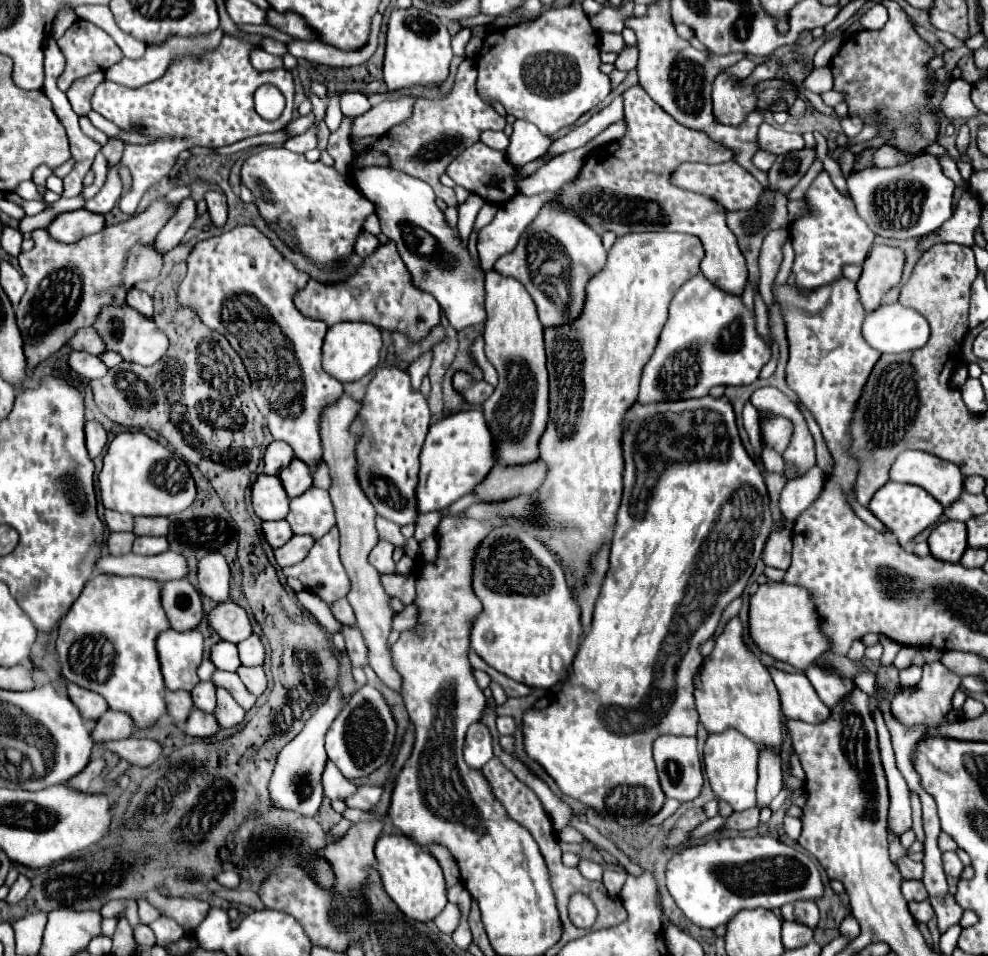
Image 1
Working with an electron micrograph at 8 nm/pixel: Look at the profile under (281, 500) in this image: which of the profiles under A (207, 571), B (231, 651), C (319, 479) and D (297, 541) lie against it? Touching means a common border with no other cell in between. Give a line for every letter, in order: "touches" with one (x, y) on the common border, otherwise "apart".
A: apart
B: apart
C: apart
D: apart

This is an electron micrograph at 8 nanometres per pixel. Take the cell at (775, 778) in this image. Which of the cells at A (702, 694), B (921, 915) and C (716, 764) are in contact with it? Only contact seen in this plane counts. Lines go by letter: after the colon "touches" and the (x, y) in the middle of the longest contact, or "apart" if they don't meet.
A: touches (770, 746)
B: apart
C: touches (757, 778)

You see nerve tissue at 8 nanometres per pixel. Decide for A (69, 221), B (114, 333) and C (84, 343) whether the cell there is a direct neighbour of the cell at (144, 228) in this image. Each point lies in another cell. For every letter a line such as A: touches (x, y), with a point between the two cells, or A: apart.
A: touches (73, 241)
B: touches (107, 306)
C: touches (77, 332)

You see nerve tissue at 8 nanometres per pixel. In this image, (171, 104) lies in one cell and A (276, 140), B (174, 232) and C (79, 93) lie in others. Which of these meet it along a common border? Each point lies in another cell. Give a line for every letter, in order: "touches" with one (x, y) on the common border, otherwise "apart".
A: touches (247, 137)
B: apart
C: touches (94, 92)

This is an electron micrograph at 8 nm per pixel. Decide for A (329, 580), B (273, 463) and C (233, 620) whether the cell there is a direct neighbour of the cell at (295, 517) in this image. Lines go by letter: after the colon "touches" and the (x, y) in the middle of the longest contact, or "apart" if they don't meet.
A: touches (326, 532)
B: apart
C: apart

